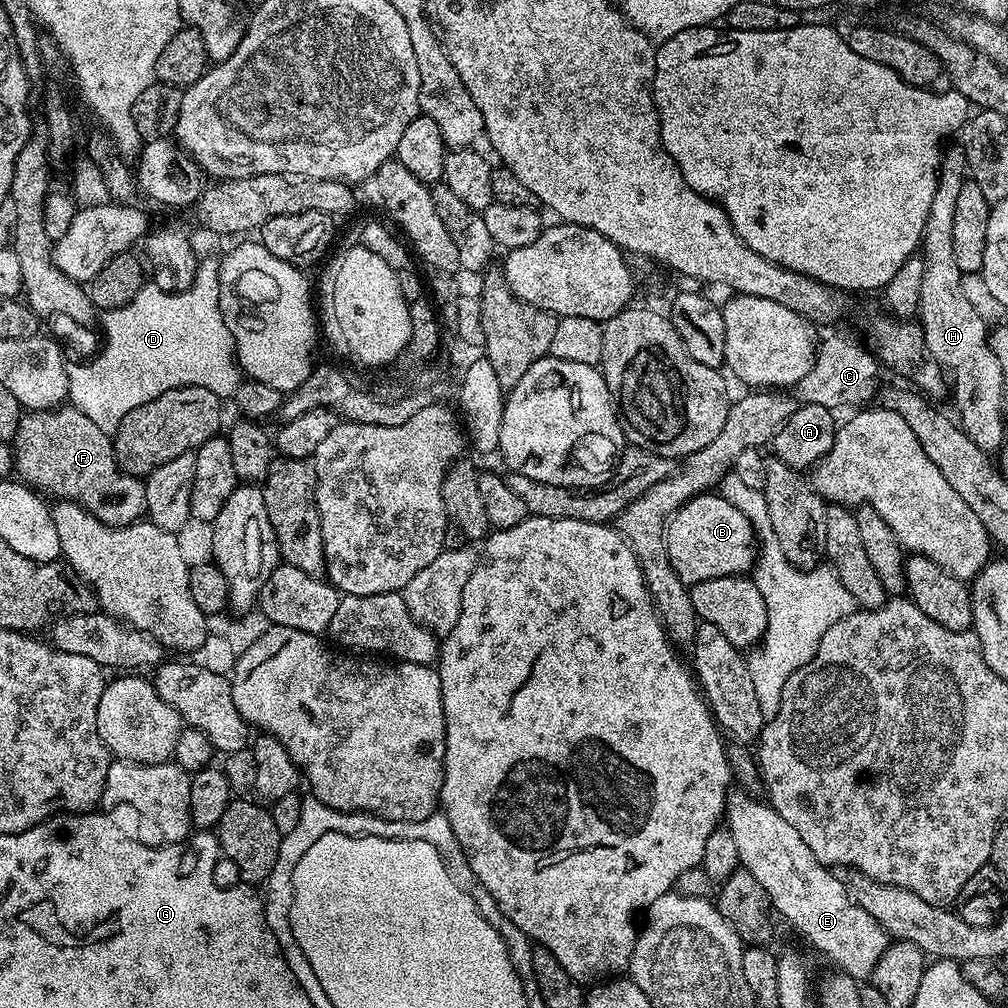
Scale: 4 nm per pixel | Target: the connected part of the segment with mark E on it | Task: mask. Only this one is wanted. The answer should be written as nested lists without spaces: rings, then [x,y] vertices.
[[[744,790],[729,791],[726,805],[726,827],[738,846],[740,868],[758,878],[762,890],[766,890],[770,898],[773,909],[779,915],[781,912],[826,959],[833,960],[839,971],[851,976],[853,981],[867,981],[878,958],[882,958],[882,954],[888,949],[890,943],[888,931],[863,906],[852,899],[847,883],[843,879],[839,880],[829,865],[814,858],[810,846],[802,842],[802,834],[798,834],[798,830],[794,830],[794,826],[790,826],[790,822],[782,818],[782,814],[774,811],[771,804],[763,799],[751,800],[748,796],[751,795]]]

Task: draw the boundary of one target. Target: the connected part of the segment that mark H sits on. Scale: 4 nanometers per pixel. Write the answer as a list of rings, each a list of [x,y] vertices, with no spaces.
[[[949,143],[940,157],[934,198],[924,227],[924,274],[918,323],[924,330],[924,341],[930,354],[950,377],[950,396],[956,399],[955,415],[960,427],[984,453],[996,454],[1006,444],[1003,412],[1006,378],[992,350],[989,325],[984,325],[985,317],[974,307],[968,293],[962,290],[962,274],[958,270],[958,261],[954,259],[954,210],[958,210],[958,194],[967,176],[964,149],[959,143]]]

